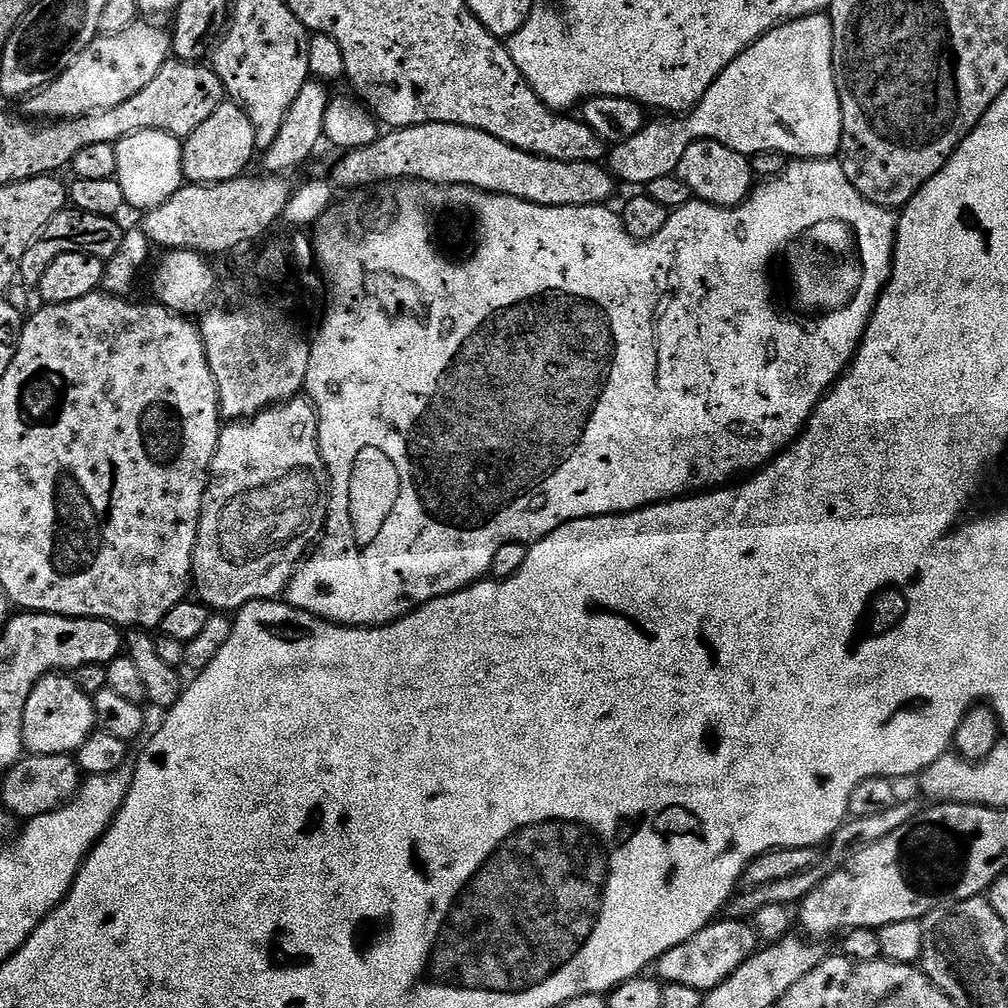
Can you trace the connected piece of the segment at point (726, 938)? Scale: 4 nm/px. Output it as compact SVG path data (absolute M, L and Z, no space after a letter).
M717 918L702 930L698 930L698 934L686 938L686 942L674 946L658 957L654 971L664 984L690 986L690 990L707 994L722 986L722 982L726 982L730 974L734 974L734 970L738 970L738 966L745 964L757 951L758 937L751 923Z

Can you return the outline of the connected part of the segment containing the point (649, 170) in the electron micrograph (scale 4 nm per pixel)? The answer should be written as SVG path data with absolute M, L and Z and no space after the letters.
M828 14L803 16L786 20L777 28L771 28L764 36L742 50L726 70L706 90L699 104L683 118L652 120L645 123L638 134L615 145L610 152L610 171L617 181L646 186L657 178L675 173L682 154L695 140L713 140L738 150L749 158L763 152L780 152L797 160L827 160L840 151L842 142L842 106L838 98L838 86L834 78L834 26Z

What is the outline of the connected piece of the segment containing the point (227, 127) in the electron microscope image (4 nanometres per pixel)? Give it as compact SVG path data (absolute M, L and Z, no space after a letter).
M225 102L183 141L182 170L190 184L217 184L233 180L249 171L248 163L257 159L258 149L254 138L254 122L236 104Z

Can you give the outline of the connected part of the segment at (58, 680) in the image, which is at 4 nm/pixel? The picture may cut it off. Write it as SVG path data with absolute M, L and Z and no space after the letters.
M49 674L42 677L34 686L26 702L22 734L24 747L31 755L75 754L90 738L96 728L96 715L92 696L79 689L77 681L68 674Z

